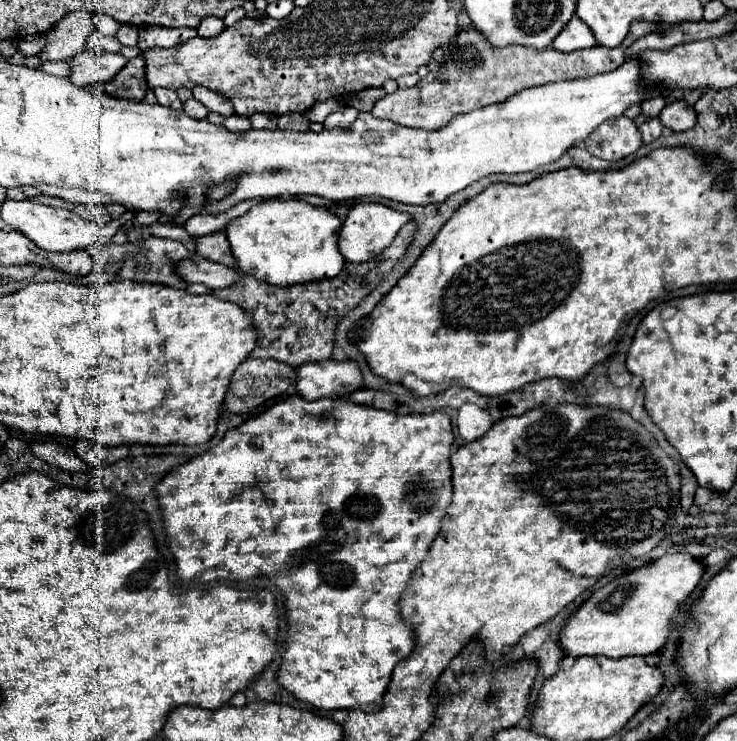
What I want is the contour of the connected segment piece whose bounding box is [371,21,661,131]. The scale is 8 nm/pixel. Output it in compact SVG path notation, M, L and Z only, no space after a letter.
M633 21L629 35L615 49L595 45L591 49L559 53L553 47L547 47L541 51L527 49L523 45L491 47L491 43L483 37L483 33L479 33L479 29L469 25L467 29L461 29L461 33L457 33L455 41L449 43L445 51L445 61L441 61L439 71L429 71L419 81L419 85L411 89L397 89L395 93L385 95L375 103L371 113L377 119L389 119L405 127L435 131L447 125L447 121L451 121L451 117L459 113L471 113L479 107L487 107L503 99L507 101L507 97L523 89L547 85L553 81L563 81L563 79L579 79L579 77L591 77L597 73L609 73L625 63L625 49L633 41L637 41L647 33L655 33L659 29L661 29L659 23L655 21Z

